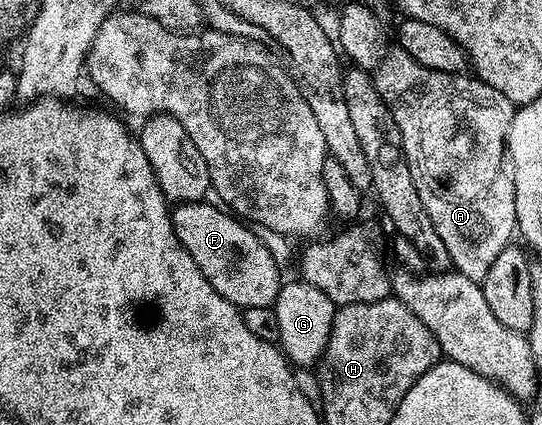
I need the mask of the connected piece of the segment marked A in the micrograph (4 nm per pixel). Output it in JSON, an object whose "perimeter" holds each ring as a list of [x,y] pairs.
{"perimeter":[[[400,47],[390,48],[377,64],[377,68],[372,70],[371,76],[375,83],[375,91],[379,91],[383,103],[387,103],[391,115],[395,115],[395,123],[399,123],[399,135],[403,139],[403,151],[411,167],[411,179],[415,179],[415,191],[419,191],[419,199],[423,199],[423,207],[427,207],[427,215],[431,215],[431,227],[435,227],[439,239],[443,239],[443,247],[447,247],[447,255],[451,255],[452,268],[456,272],[467,275],[467,279],[481,282],[487,275],[487,271],[491,271],[491,263],[495,263],[499,251],[507,248],[518,232],[515,215],[515,183],[512,172],[507,171],[507,138],[513,122],[514,105],[509,102],[507,95],[499,95],[495,87],[478,81],[476,76],[431,71],[431,67],[423,67],[423,63],[415,63],[415,59],[411,59],[411,55],[407,55]]]}

